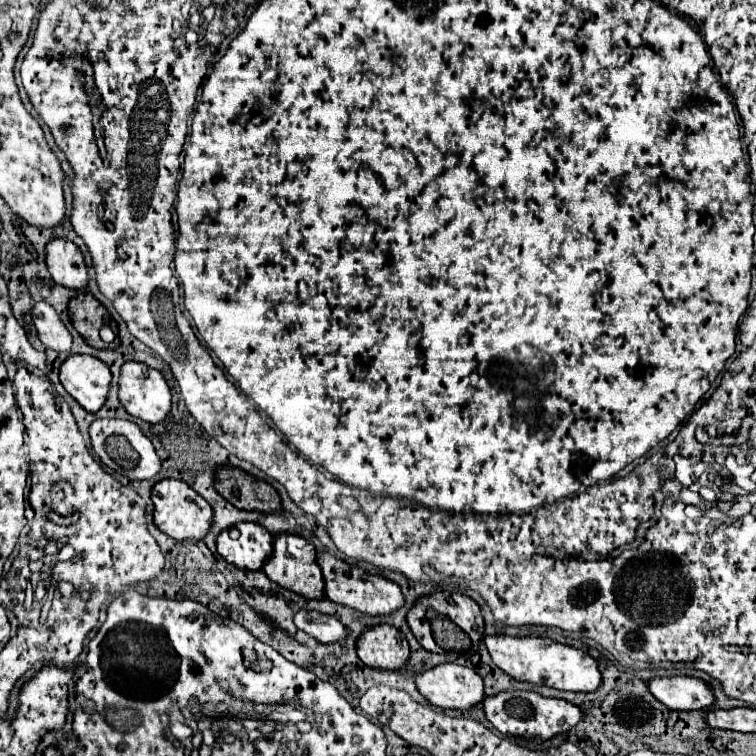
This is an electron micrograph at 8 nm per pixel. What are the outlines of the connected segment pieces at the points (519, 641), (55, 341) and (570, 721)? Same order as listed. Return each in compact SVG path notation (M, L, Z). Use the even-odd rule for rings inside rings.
M485 636L485 646L493 662L511 678L545 684L557 690L571 692L593 692L601 686L601 672L597 662L583 650L571 648L567 644L549 640L549 638L515 638L515 636Z
M35 302L33 310L31 310L31 318L33 318L33 324L37 328L39 340L47 348L63 350L63 352L71 350L71 334L51 304Z
M507 690L495 696L483 698L485 718L503 734L503 736L521 736L521 738L541 738L549 740L561 732L571 730L581 720L581 710L559 698L545 698L537 692L521 692L521 690Z

